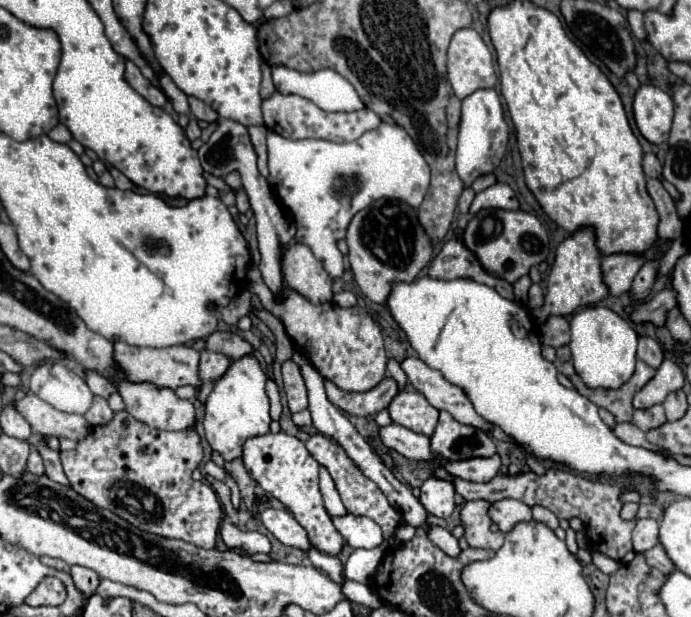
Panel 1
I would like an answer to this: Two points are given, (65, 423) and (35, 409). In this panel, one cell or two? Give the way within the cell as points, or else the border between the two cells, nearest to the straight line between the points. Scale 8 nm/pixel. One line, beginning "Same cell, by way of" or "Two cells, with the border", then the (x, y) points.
Same cell, by way of (61, 418)

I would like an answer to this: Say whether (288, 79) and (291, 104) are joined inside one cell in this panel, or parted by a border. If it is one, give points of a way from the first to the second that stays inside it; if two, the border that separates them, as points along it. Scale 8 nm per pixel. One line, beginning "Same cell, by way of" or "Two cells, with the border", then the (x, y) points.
Two cells, with the border (276, 91), (282, 92), (282, 94), (302, 96), (302, 98), (310, 100), (314, 106), (318, 106), (322, 112), (326, 112), (326, 114), (345, 112)

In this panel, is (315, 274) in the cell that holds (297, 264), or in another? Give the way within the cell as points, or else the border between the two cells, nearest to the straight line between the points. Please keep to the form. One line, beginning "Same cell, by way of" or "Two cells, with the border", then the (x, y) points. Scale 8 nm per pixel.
Same cell, by way of (308, 266)

